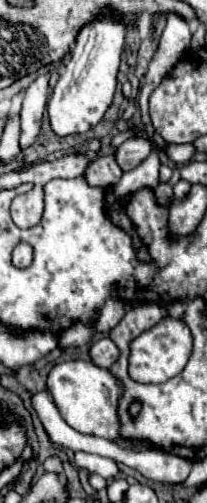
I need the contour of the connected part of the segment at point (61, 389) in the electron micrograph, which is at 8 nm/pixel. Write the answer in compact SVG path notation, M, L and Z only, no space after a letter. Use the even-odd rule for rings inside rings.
M69 360L69 362L57 364L51 370L51 374L47 378L47 386L49 386L49 392L53 394L55 406L59 408L63 420L71 428L75 428L83 434L107 438L107 440L111 440L117 446L127 448L127 450L151 450L151 448L155 448L153 444L149 444L145 440L121 438L121 422L119 422L117 406L119 406L119 400L123 396L123 384L117 376L111 374L111 370L99 368L89 360Z

